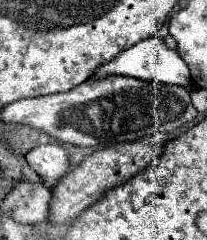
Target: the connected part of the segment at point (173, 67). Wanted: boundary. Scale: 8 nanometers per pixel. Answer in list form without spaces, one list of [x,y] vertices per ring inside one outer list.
[[[157,36],[145,38],[139,44],[123,50],[115,60],[111,60],[109,64],[101,66],[95,74],[95,78],[103,78],[105,74],[123,74],[123,76],[133,76],[133,78],[143,78],[143,80],[153,80],[153,82],[161,82],[161,84],[177,84],[177,86],[191,86],[191,76],[189,76],[189,68],[187,64],[181,60],[181,56],[177,56],[175,50],[167,48],[165,42]]]

